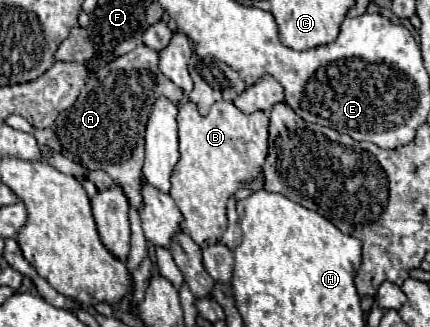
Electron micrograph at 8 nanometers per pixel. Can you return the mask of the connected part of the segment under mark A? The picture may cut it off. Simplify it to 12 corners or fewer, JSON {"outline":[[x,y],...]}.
{"outline":[[138,44],[100,68],[40,146],[110,174],[140,208],[156,96],[184,94]]}

